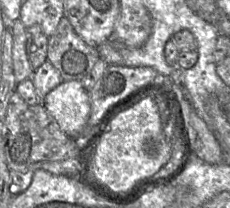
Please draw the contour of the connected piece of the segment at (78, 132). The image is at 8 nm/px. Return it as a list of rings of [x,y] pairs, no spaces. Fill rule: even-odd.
[[[62,81],[43,100],[43,106],[70,138],[80,137],[85,130],[91,104],[89,92],[81,81]]]

